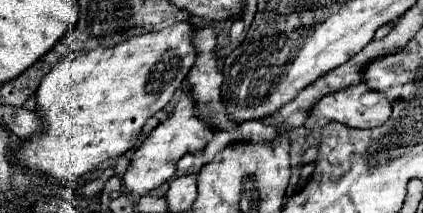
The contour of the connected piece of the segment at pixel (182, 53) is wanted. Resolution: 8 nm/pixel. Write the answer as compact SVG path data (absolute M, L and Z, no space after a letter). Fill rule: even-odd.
M178 22L166 30L138 34L130 38L130 42L120 42L118 46L98 46L72 62L58 62L58 66L42 78L36 92L36 112L46 118L46 130L38 138L24 142L24 146L16 152L18 162L36 174L44 172L52 178L74 182L106 158L114 158L136 146L140 142L138 138L144 122L170 102L172 94L182 88L190 68L194 66L196 48L192 36L192 26L188 22Z

